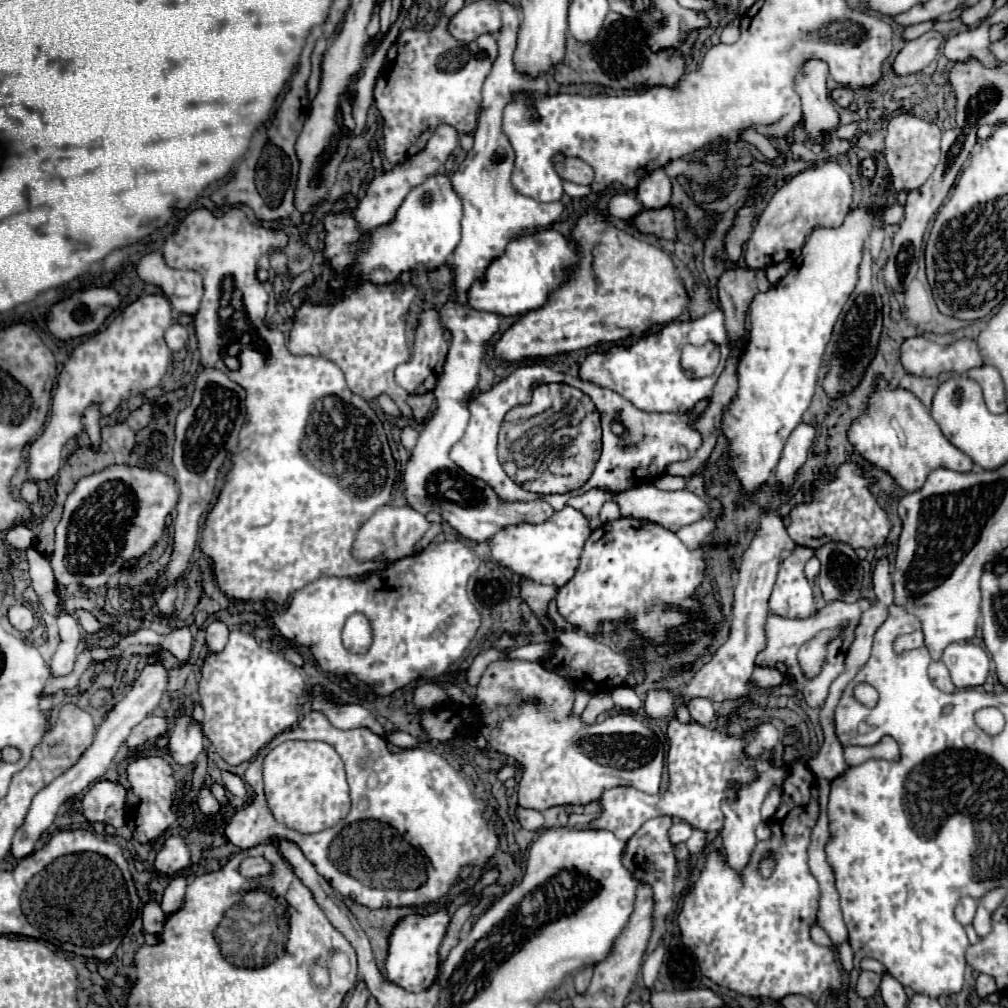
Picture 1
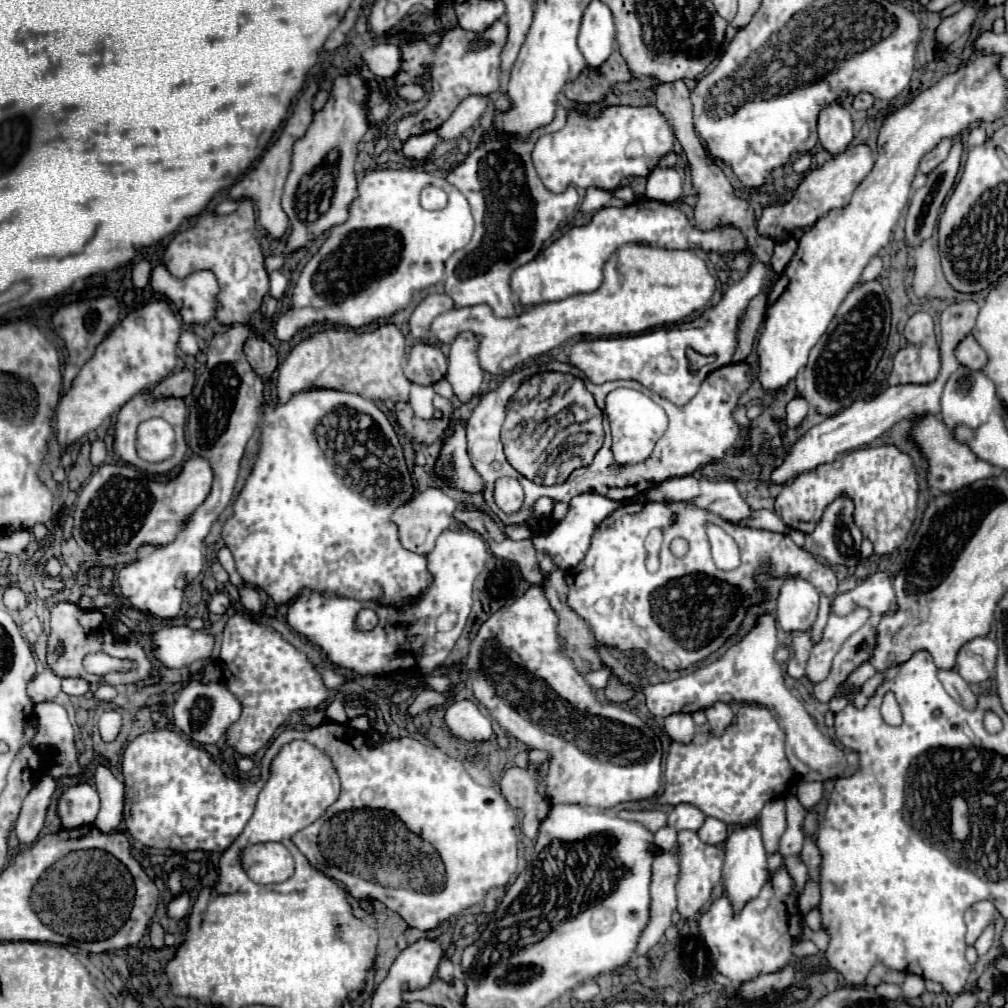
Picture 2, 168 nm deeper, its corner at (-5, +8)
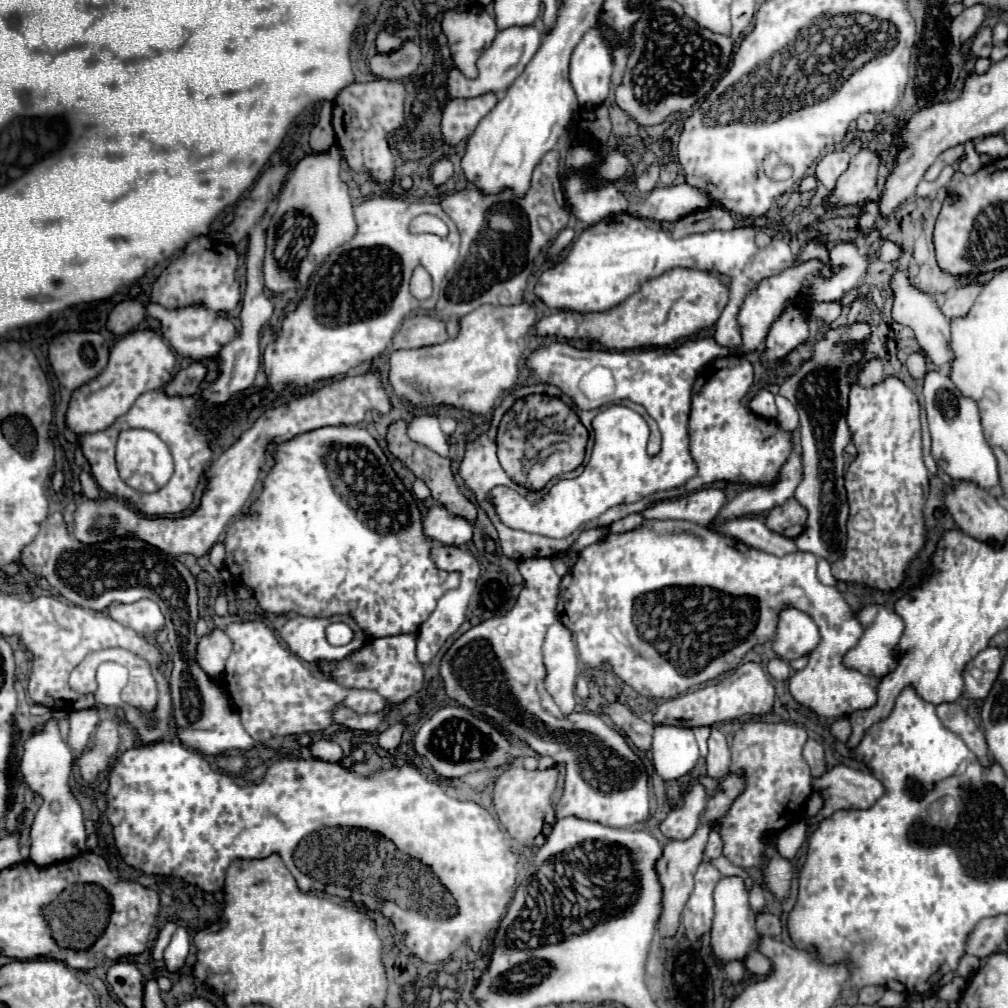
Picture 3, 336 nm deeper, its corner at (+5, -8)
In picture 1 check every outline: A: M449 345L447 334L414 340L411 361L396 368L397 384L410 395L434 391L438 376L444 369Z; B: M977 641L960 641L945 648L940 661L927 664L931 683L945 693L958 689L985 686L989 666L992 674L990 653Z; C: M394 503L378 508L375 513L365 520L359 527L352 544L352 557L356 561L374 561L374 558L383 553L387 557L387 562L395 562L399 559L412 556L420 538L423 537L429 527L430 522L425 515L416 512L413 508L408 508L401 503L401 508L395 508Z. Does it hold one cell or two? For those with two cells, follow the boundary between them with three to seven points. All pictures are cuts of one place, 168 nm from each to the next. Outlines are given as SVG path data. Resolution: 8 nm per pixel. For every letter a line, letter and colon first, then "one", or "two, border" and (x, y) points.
A: one
B: two, border (940, 661), (944, 663), (952, 684), (957, 689)
C: one

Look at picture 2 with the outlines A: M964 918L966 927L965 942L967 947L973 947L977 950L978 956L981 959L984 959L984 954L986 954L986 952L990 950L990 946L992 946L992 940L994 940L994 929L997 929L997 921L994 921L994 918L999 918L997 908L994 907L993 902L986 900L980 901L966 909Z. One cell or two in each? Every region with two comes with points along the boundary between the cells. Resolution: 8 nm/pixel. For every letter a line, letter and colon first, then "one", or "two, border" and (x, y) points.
A: two, border (995, 925), (991, 924), (977, 938), (973, 946)

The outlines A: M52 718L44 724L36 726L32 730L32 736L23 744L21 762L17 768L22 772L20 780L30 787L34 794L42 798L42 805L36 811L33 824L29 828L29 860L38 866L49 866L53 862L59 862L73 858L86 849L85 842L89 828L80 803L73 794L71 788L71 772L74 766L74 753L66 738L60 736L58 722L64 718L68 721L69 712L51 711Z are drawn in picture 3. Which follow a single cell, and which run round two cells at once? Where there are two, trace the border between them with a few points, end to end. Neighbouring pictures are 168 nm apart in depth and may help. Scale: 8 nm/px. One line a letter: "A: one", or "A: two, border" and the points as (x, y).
A: one

